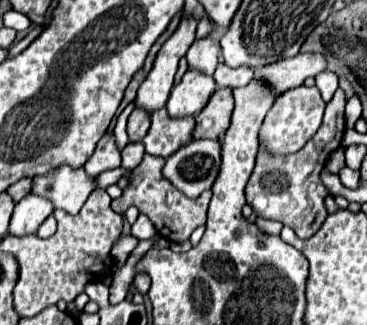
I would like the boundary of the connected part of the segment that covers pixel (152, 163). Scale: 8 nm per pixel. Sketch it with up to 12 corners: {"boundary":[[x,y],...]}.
{"boundary":[[146,153],[112,209],[130,205],[156,231],[184,243],[206,223],[210,191],[184,197]]}

